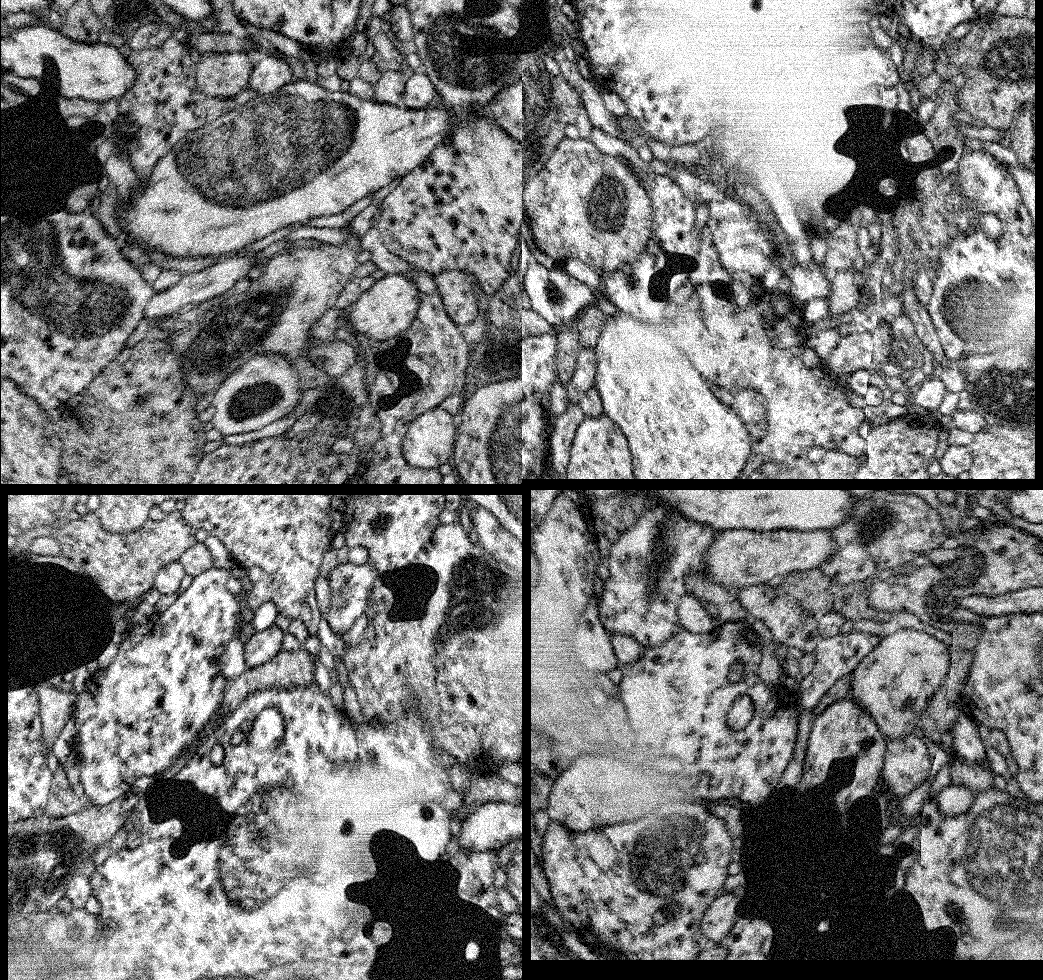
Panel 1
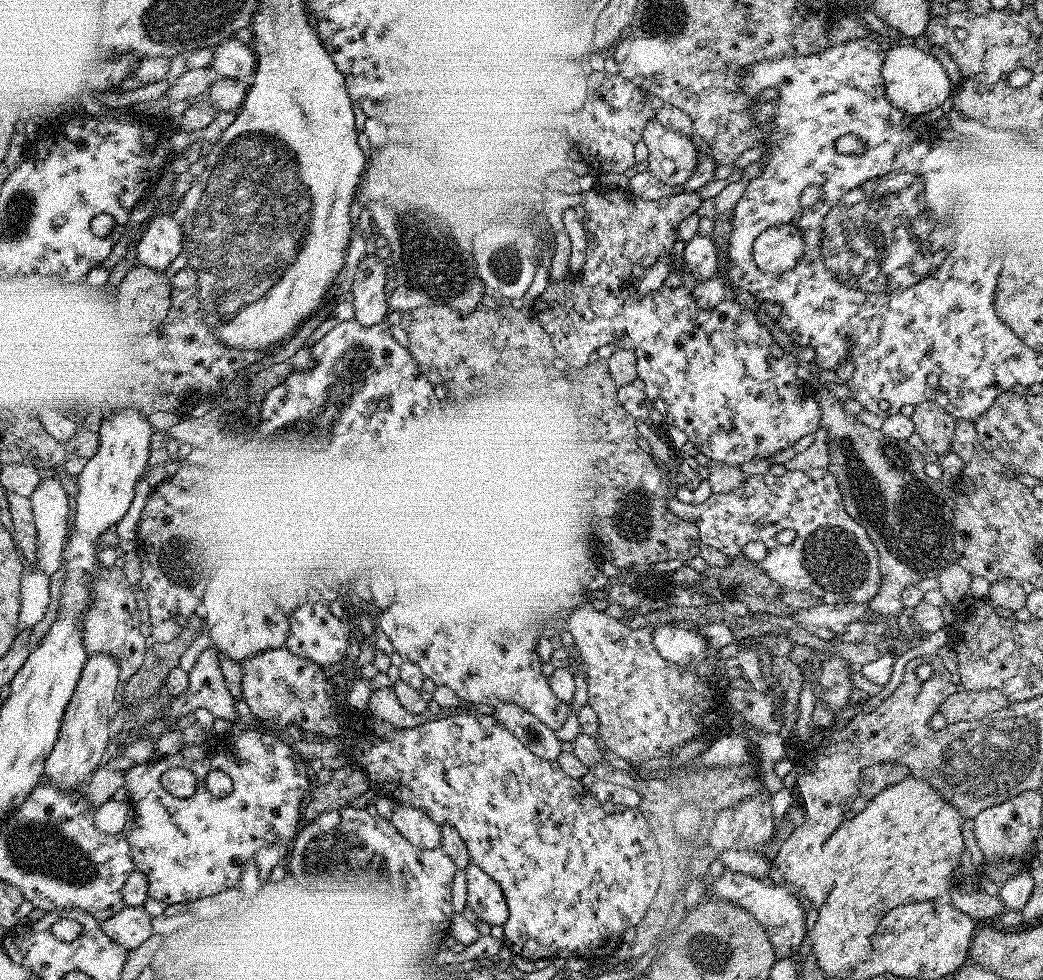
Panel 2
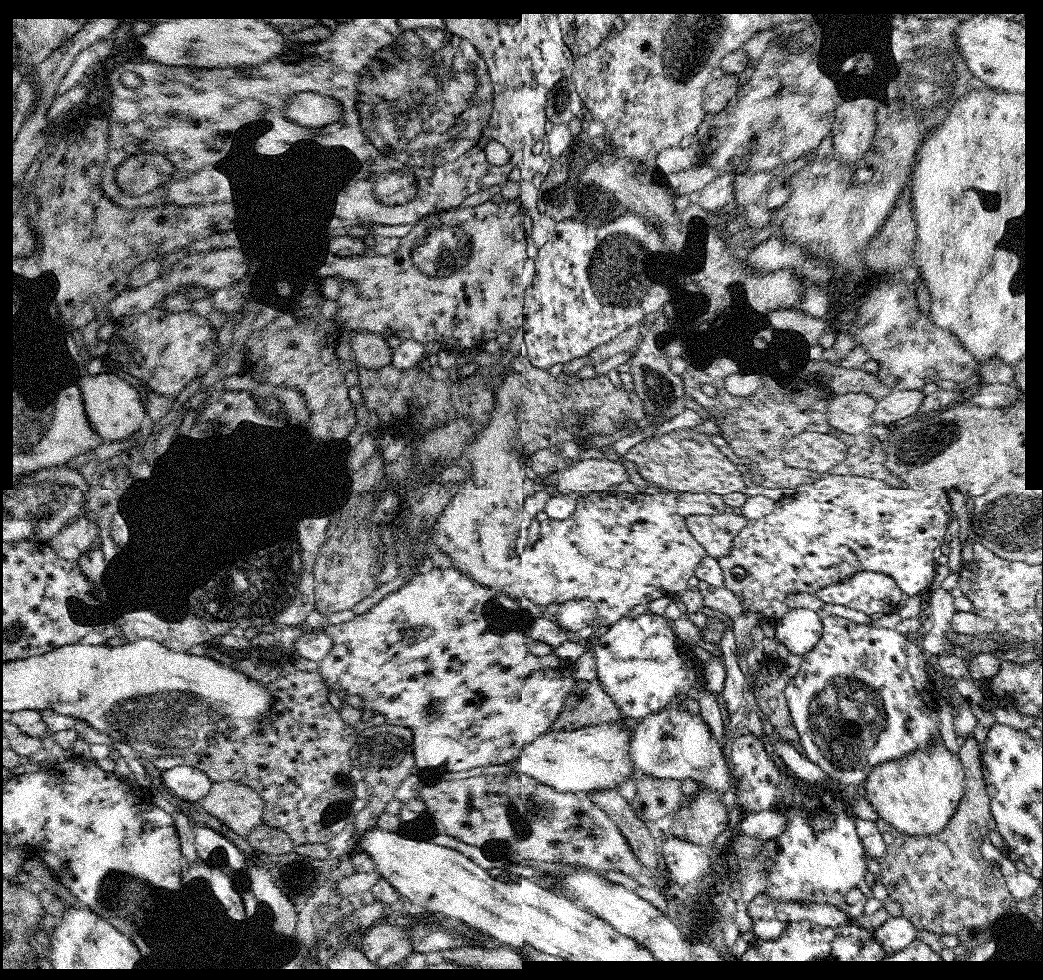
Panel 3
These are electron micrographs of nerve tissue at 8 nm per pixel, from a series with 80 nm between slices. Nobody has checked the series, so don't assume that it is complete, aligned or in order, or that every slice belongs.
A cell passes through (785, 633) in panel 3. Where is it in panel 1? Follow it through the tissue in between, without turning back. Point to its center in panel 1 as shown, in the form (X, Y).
(716, 925)

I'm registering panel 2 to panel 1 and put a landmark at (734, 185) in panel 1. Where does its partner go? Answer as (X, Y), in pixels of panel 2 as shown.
(700, 811)

